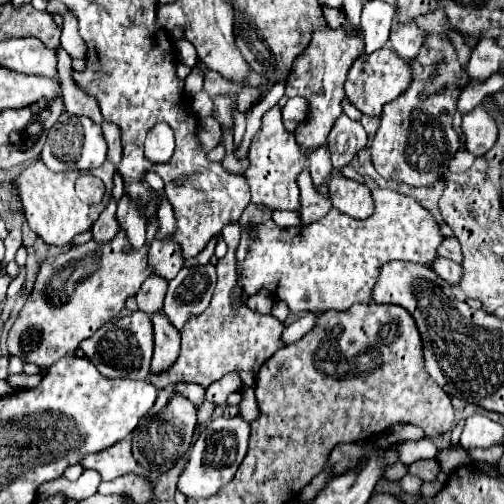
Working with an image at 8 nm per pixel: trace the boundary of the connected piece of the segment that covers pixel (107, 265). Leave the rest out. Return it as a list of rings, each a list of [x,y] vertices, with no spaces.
[[[119,231],[117,239],[105,247],[89,241],[47,259],[39,269],[39,277],[25,307],[9,331],[9,357],[19,357],[23,363],[39,367],[51,367],[61,357],[73,355],[83,339],[89,339],[103,323],[119,315],[125,299],[133,297],[149,277],[151,271],[145,251],[147,245],[141,251],[133,251],[125,233]]]

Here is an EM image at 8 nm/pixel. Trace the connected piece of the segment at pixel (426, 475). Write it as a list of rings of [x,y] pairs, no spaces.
[[[425,459],[425,461],[417,461],[413,465],[409,465],[409,473],[419,477],[421,481],[433,481],[439,473],[439,463],[437,459]]]

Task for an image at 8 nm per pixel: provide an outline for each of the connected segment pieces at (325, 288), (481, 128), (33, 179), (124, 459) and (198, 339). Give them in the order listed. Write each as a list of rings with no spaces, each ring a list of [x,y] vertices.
[[[375,189],[373,191],[373,201],[375,201],[375,211],[373,211],[371,217],[367,217],[363,221],[361,219],[353,219],[349,215],[343,215],[337,209],[331,209],[323,219],[319,219],[319,221],[315,221],[311,225],[281,229],[271,219],[265,221],[265,223],[261,223],[261,225],[257,225],[255,227],[255,243],[253,243],[253,247],[249,251],[249,255],[245,259],[245,267],[243,267],[243,291],[247,295],[255,295],[257,291],[267,289],[269,295],[271,295],[271,289],[273,289],[273,299],[285,301],[289,305],[289,311],[291,313],[303,313],[303,311],[305,313],[325,313],[329,309],[333,309],[333,311],[347,311],[353,303],[365,303],[365,305],[373,303],[373,287],[375,287],[375,283],[379,279],[381,265],[385,265],[389,261],[395,261],[395,259],[399,259],[399,261],[411,261],[411,263],[421,263],[421,265],[433,265],[433,259],[437,257],[437,247],[441,245],[441,239],[443,239],[441,229],[439,229],[439,223],[435,221],[435,217],[425,207],[421,207],[417,199],[413,199],[409,195],[401,195],[401,193],[391,191],[391,189]]]
[[[481,105],[463,115],[461,129],[467,137],[465,149],[475,157],[483,157],[497,141],[497,123],[487,111],[483,111]]]
[[[41,161],[27,165],[27,169],[17,179],[17,191],[19,191],[21,209],[25,213],[29,229],[33,233],[37,233],[37,237],[43,239],[47,245],[55,245],[55,247],[65,247],[65,245],[71,243],[71,239],[75,235],[89,231],[91,225],[95,223],[95,219],[101,215],[101,211],[107,207],[107,203],[111,199],[115,167],[105,161],[103,167],[95,171],[95,175],[101,181],[105,181],[105,189],[107,189],[105,199],[99,205],[87,205],[87,203],[79,201],[79,197],[75,195],[75,179],[79,177],[77,171],[73,171],[73,173],[53,173]]]
[[[115,443],[113,447],[107,447],[101,453],[93,453],[93,455],[85,455],[81,461],[83,469],[97,469],[103,481],[113,481],[129,471],[149,477],[149,471],[145,471],[131,453],[131,443]]]
[[[239,221],[223,227],[221,235],[229,251],[223,259],[217,261],[219,279],[211,305],[197,319],[189,319],[189,323],[185,323],[185,327],[181,329],[181,355],[175,361],[175,365],[169,371],[163,371],[161,375],[149,375],[149,381],[157,389],[163,389],[169,383],[197,383],[201,387],[209,387],[213,381],[221,379],[225,373],[235,369],[239,371],[245,385],[253,385],[253,375],[259,371],[259,365],[265,363],[265,359],[269,359],[277,349],[283,347],[279,339],[283,325],[273,315],[253,313],[245,305],[241,307],[239,313],[235,313],[233,307],[229,307],[229,291],[233,289],[237,277],[235,249],[239,243],[239,233],[241,233]]]

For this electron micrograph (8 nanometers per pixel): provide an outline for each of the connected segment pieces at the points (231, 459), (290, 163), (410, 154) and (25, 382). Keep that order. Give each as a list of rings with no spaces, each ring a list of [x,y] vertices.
[[[215,417],[199,433],[189,463],[177,481],[177,491],[181,491],[187,499],[207,499],[217,495],[235,477],[247,453],[247,437],[249,437],[249,423],[243,421],[241,417],[233,417],[233,419]]]
[[[273,107],[263,115],[263,125],[257,131],[251,149],[249,149],[249,169],[247,169],[247,181],[251,187],[251,203],[255,205],[267,205],[271,209],[299,209],[299,187],[297,187],[297,175],[303,169],[311,171],[313,183],[321,185],[331,177],[333,165],[329,159],[327,147],[319,147],[319,151],[313,151],[311,157],[301,155],[299,145],[293,137],[293,133],[285,131],[281,123],[281,109]]]
[[[427,35],[417,59],[411,63],[413,83],[401,99],[387,103],[381,113],[381,125],[371,145],[373,167],[385,179],[407,183],[411,187],[427,187],[443,179],[447,163],[461,149],[459,135],[453,129],[457,99],[469,85],[469,75],[457,59],[457,51],[449,39]]]
[[[21,373],[21,375],[9,375],[9,377],[7,377],[7,383],[9,383],[13,389],[31,389],[31,387],[35,387],[39,381],[41,381],[41,377],[37,377],[37,375],[25,375],[25,373]]]

